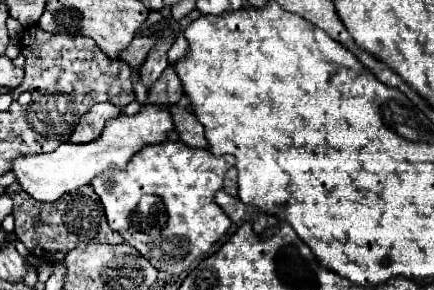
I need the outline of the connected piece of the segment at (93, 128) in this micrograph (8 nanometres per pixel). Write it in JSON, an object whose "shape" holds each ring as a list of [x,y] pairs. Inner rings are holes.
{"shape":[[[102,102],[102,104],[92,106],[90,112],[76,126],[74,134],[70,136],[70,142],[86,144],[88,140],[96,140],[96,136],[100,136],[100,132],[104,130],[106,120],[112,120],[116,116],[120,116],[120,110],[110,102]]]}

